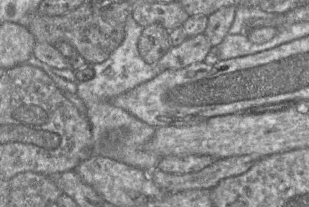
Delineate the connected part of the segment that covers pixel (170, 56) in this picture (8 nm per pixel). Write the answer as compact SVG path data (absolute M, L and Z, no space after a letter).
M204 33L188 37L178 46L171 48L159 59L158 71L182 69L190 64L211 58L213 47Z

